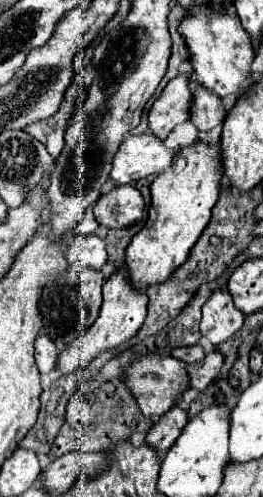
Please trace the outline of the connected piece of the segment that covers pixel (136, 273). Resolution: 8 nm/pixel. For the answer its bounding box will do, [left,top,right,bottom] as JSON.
[124,142,222,290]

